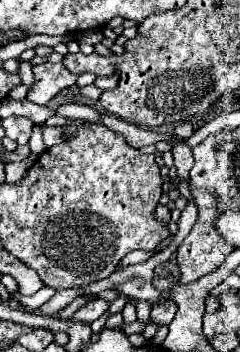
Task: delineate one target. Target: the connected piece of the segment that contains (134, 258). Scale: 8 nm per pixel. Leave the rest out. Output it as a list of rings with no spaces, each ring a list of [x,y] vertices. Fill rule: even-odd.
[[[133,250],[131,254],[127,254],[127,258],[123,258],[121,262],[119,262],[119,270],[121,268],[125,268],[125,266],[129,266],[129,264],[141,264],[141,262],[145,262],[145,260],[149,260],[151,256],[153,256],[155,252],[143,252],[143,250]]]

